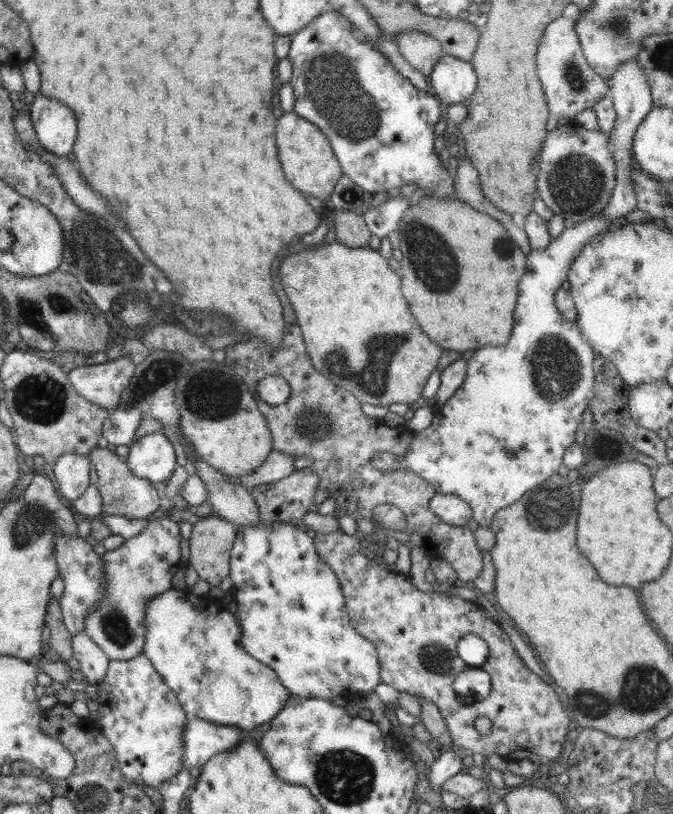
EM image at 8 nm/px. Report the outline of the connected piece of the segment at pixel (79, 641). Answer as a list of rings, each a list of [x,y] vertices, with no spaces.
[[[84,632],[72,637],[71,642],[73,658],[79,662],[88,685],[101,684],[107,676],[108,656]]]

